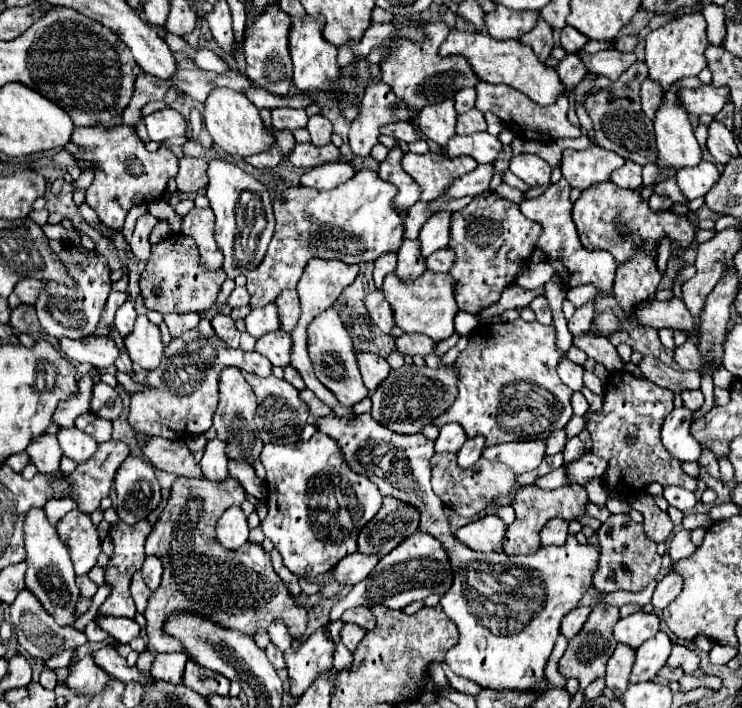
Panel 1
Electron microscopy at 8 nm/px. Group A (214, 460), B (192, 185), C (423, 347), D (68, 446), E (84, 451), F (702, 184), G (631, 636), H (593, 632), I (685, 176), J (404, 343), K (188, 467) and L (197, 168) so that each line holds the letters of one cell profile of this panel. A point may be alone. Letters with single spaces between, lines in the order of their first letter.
A
B L
C J
D E
F I
G
H
K

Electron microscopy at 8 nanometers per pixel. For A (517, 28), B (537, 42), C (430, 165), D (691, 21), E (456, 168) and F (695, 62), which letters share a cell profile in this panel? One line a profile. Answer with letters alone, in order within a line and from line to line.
A
B
C E
D F

